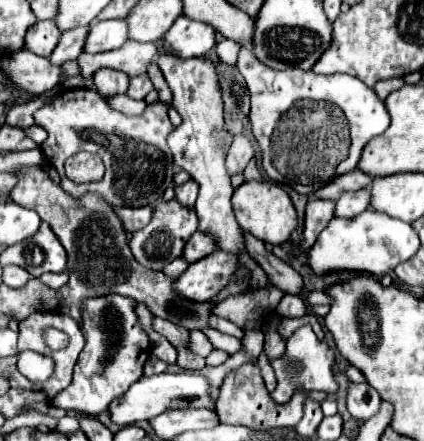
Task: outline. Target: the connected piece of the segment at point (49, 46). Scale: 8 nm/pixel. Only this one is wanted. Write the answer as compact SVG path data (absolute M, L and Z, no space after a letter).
M54 19L36 21L34 27L30 27L28 33L26 33L26 45L24 47L30 49L36 55L48 57L56 49L60 35L62 35L62 31L56 27Z

